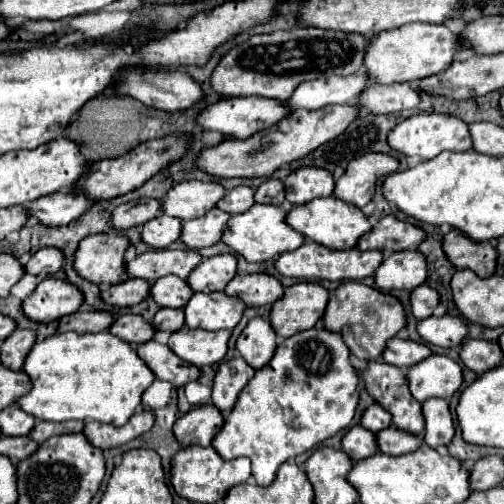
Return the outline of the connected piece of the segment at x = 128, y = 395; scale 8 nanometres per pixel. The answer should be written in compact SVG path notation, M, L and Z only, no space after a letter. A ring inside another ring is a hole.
M62 332L54 334L50 338L44 338L36 342L26 356L24 372L32 378L32 392L22 396L16 404L32 414L36 420L50 420L50 422L64 422L64 420L98 420L114 426L126 424L136 408L142 402L144 390L156 380L152 370L146 366L146 362L136 354L132 344L124 342L122 338L116 338L112 332L88 332L88 334L76 334L76 332Z

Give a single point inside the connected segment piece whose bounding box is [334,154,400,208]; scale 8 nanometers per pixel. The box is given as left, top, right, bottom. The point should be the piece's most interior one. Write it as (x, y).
(356, 186)

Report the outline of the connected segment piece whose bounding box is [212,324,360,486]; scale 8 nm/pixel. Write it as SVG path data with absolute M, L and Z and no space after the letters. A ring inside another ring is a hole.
M314 326L296 334L294 338L286 338L278 344L274 358L260 370L256 370L254 378L244 386L238 396L238 402L230 416L226 418L220 434L214 438L212 446L224 460L246 456L252 460L252 476L258 486L268 486L276 478L276 470L288 458L296 458L344 430L358 408L360 392L358 392L358 370L350 362L348 346L340 342L340 334L328 334L324 326Z

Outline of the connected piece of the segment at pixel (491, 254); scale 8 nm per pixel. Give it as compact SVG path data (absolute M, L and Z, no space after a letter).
M450 230L444 236L442 248L456 268L470 268L480 278L488 278L496 272L498 250L490 242L472 242L462 230Z

